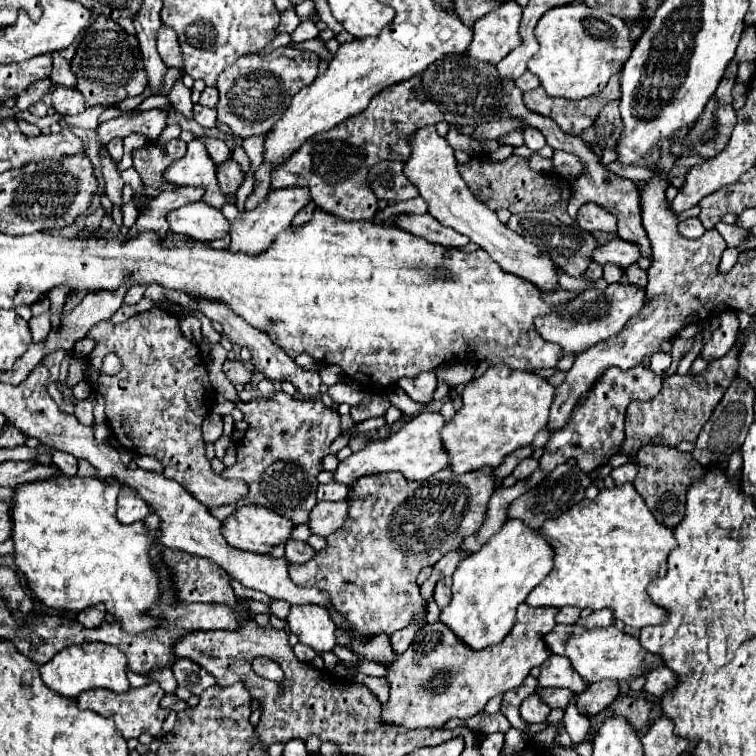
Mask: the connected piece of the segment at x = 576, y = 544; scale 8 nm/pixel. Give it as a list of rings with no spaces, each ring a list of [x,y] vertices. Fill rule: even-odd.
[[[633,484],[603,488],[595,500],[585,498],[559,518],[547,520],[541,526],[541,534],[545,534],[551,546],[555,548],[555,566],[551,574],[541,584],[537,584],[527,596],[525,602],[529,606],[577,606],[591,610],[611,608],[615,612],[615,618],[623,620],[627,626],[637,630],[645,626],[657,626],[667,620],[667,612],[661,610],[661,606],[653,604],[651,596],[647,594],[647,586],[655,578],[665,576],[667,556],[677,546],[677,540],[671,528],[665,528],[663,524],[655,522],[655,516],[649,512],[645,500],[633,488]]]

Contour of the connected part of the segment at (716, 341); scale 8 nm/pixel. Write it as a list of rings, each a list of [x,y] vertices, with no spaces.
[[[725,310],[725,312],[721,312],[719,320],[721,320],[719,328],[713,332],[711,340],[701,350],[701,356],[705,362],[725,356],[731,350],[731,346],[737,342],[737,332],[739,332],[737,314],[733,310]]]

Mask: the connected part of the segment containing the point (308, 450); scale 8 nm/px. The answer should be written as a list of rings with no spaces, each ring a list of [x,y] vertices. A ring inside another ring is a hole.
[[[203,338],[203,344],[207,346],[213,358],[213,362],[207,368],[211,386],[227,400],[237,402],[237,408],[249,422],[247,434],[241,442],[237,442],[237,462],[221,472],[223,478],[243,478],[249,484],[249,494],[233,506],[211,508],[213,516],[225,522],[225,518],[233,514],[235,508],[241,508],[245,504],[259,504],[273,508],[281,516],[291,518],[293,524],[309,522],[309,512],[317,504],[315,490],[319,486],[317,474],[321,472],[321,458],[329,454],[331,442],[341,434],[339,414],[335,410],[325,408],[319,398],[301,400],[287,396],[285,392],[275,392],[269,398],[261,396],[251,402],[241,402],[235,392],[235,386],[227,380],[221,368],[227,358],[227,350],[221,344],[209,342],[207,338]],[[263,492],[267,492],[267,496]]]

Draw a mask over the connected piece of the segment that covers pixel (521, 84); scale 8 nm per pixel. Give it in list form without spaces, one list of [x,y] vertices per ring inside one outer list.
[[[527,70],[521,77],[515,81],[515,85],[520,88],[523,92],[533,90],[540,85],[539,79],[529,70]]]

